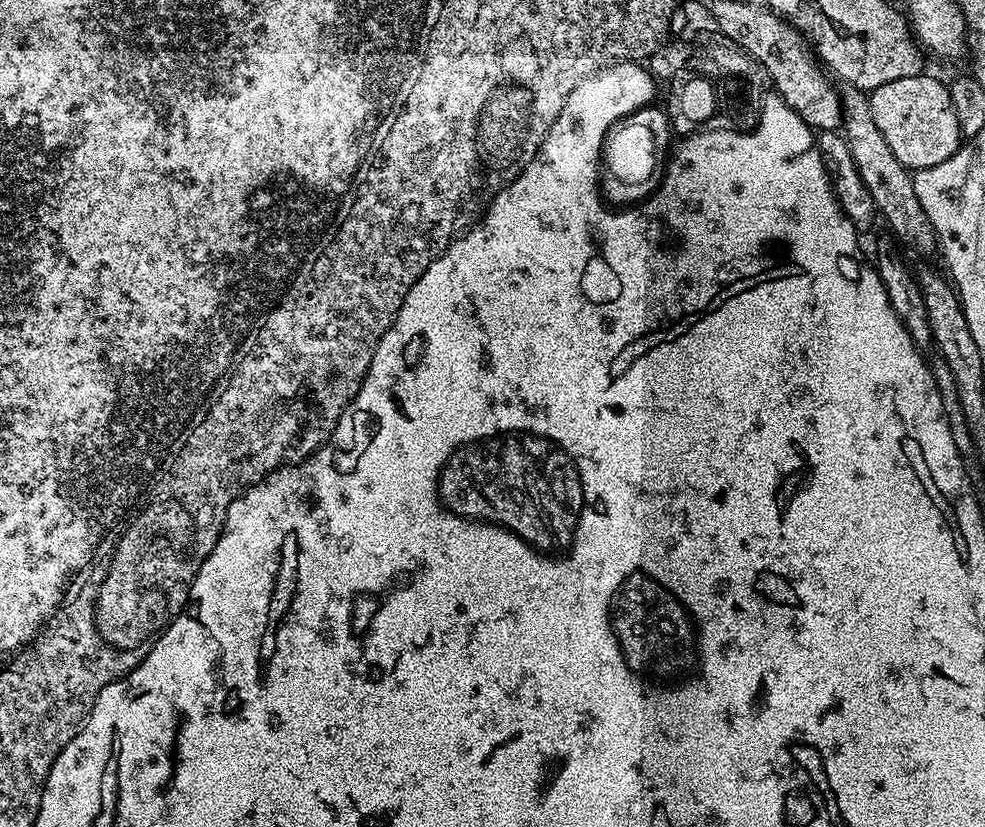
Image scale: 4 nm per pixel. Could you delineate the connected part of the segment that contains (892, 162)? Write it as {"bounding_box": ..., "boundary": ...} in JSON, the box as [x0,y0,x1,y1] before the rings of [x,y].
{"bounding_box":[839,86,937,256],"boundary":[[[844,86],[839,89],[840,105],[844,111],[842,135],[848,142],[848,149],[854,158],[854,166],[866,186],[870,190],[872,201],[876,203],[876,211],[892,229],[891,235],[901,245],[913,248],[916,252],[928,256],[937,251],[936,231],[930,226],[930,218],[926,218],[926,210],[922,210],[922,202],[918,202],[918,194],[914,194],[913,173],[894,158],[890,146],[886,146],[886,138],[874,126],[874,114],[870,110],[869,93],[857,88]]]}

